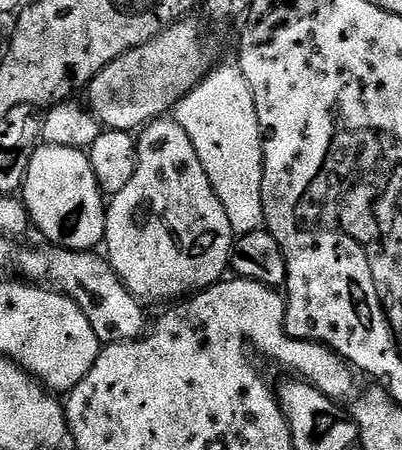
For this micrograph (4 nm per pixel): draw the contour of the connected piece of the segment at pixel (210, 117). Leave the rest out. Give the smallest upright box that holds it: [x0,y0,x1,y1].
[173,65,265,236]

